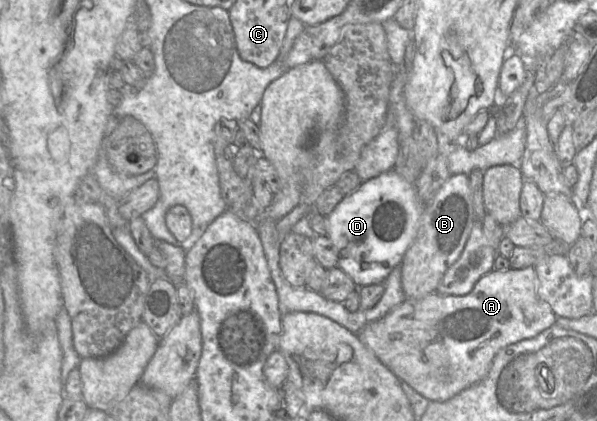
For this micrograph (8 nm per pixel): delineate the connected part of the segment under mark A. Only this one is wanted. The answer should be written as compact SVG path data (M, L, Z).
M527 267L518 270L510 269L507 271L496 271L493 269L488 274L482 276L476 282L472 291L466 295L442 295L438 292L433 292L418 299L405 299L402 303L389 311L382 318L368 323L357 334L357 336L362 341L362 343L375 354L377 358L395 374L399 380L405 381L417 393L429 401L444 402L454 397L462 390L483 380L490 370L495 355L502 348L523 339L537 336L545 329L555 325L557 318L558 317L553 313L550 305L546 301L540 300L537 295L537 276L534 267Z

